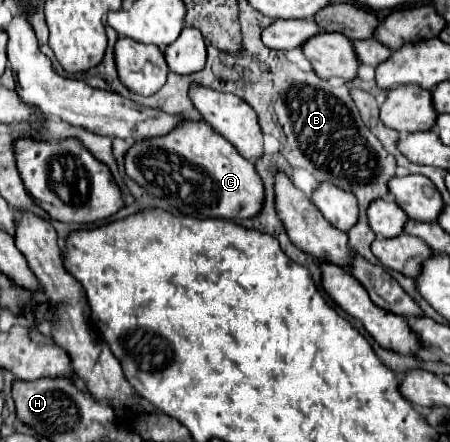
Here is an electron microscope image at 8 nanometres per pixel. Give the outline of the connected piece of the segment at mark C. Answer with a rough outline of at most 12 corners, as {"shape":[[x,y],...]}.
{"shape":[[203,119],[135,143],[125,171],[199,219],[253,219],[255,165]]}

